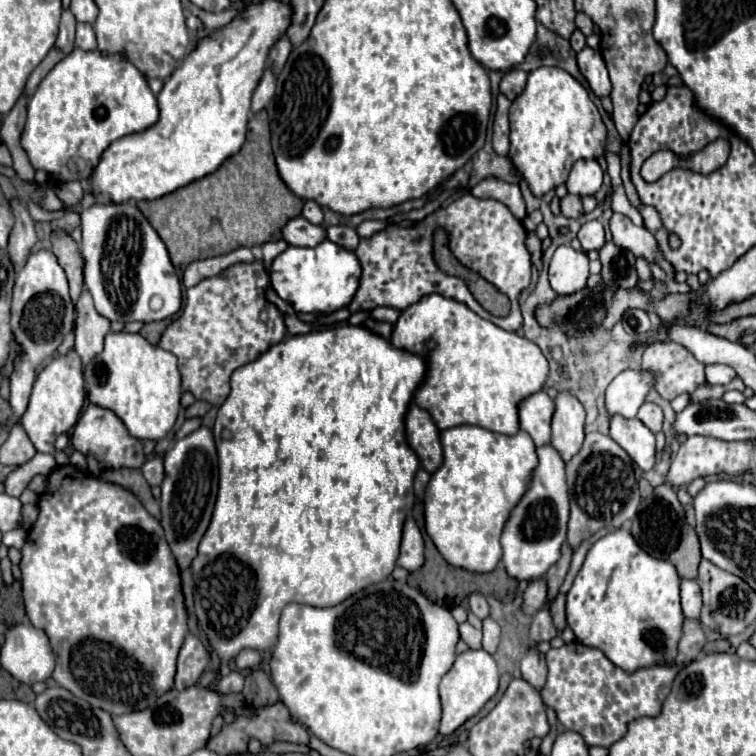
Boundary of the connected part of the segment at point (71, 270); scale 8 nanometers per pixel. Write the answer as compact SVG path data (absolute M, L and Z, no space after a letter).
M56 232L52 236L52 254L58 258L60 266L66 272L68 284L70 284L70 296L76 302L82 290L82 256L78 252L78 244L66 234L66 232Z

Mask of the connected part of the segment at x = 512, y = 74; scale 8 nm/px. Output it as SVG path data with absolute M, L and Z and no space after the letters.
M514 68L510 72L504 74L502 82L500 82L500 92L508 98L508 100L514 100L526 86L526 80L528 80L528 72L520 70L520 68Z

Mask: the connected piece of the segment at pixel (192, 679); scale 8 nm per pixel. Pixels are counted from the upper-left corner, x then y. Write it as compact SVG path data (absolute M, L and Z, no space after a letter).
M188 634L178 654L178 670L176 670L174 688L186 690L194 686L200 674L208 668L208 662L210 662L210 656L206 648L202 646L202 642L196 636Z

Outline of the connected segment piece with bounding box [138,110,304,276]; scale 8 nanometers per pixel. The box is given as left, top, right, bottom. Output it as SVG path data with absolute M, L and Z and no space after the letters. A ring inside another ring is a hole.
M260 110L250 118L246 144L216 172L162 198L138 202L140 212L166 244L178 276L192 260L222 256L240 246L252 248L270 240L280 240L282 226L294 216L300 216L302 206L302 198L292 194L278 176L270 148L266 110ZM242 172L246 172L246 188L240 188L240 184L244 184Z

